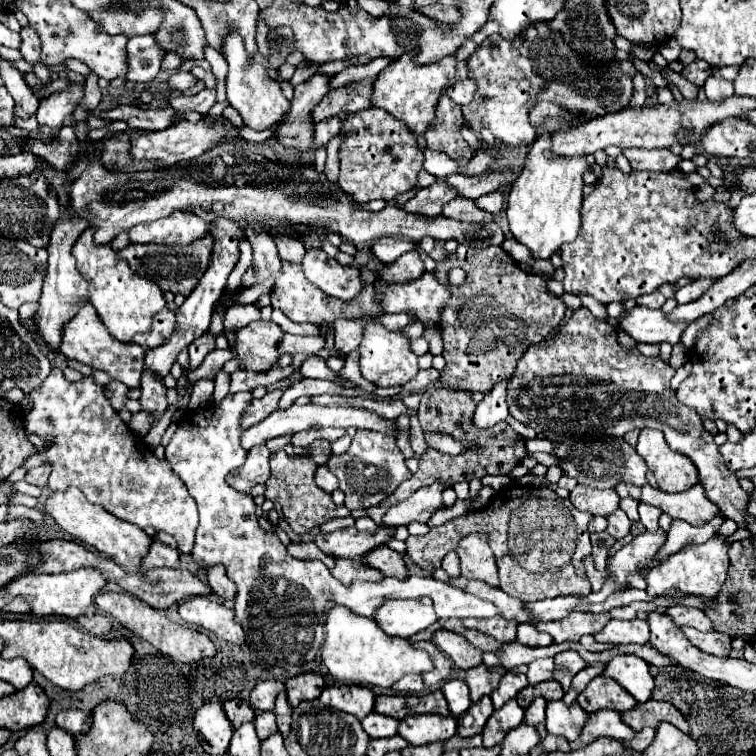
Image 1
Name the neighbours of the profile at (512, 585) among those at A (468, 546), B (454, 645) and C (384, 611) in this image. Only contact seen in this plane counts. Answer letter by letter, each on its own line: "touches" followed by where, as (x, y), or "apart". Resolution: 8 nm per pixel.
A: touches (490, 548)
B: apart
C: apart

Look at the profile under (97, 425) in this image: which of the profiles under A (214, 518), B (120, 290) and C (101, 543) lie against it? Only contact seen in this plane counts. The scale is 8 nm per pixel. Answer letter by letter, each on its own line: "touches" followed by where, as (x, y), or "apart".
A: touches (190, 496)
B: apart
C: touches (99, 505)

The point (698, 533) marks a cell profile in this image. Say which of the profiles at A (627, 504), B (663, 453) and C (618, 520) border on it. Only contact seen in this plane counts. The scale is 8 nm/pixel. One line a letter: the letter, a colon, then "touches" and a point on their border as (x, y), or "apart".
A: apart
B: apart
C: apart

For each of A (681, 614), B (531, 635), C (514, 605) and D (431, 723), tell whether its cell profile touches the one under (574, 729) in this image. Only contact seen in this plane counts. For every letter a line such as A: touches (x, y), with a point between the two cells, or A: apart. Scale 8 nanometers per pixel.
A: apart
B: apart
C: apart
D: apart

